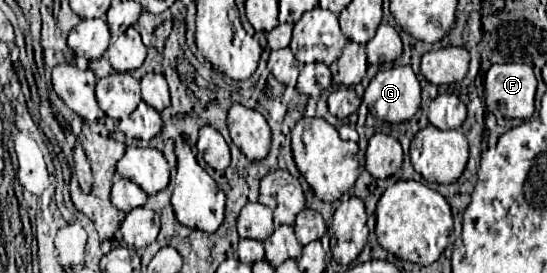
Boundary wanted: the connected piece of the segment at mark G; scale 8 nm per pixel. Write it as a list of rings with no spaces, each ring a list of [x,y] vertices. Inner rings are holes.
[[[409,65],[379,71],[365,89],[363,103],[375,119],[409,121],[421,105],[421,87]]]

